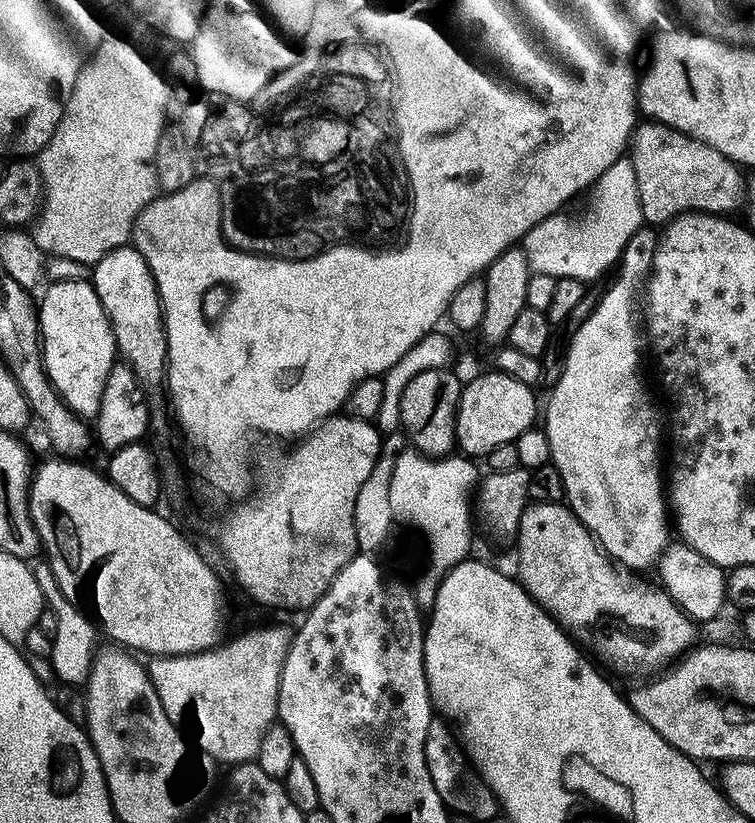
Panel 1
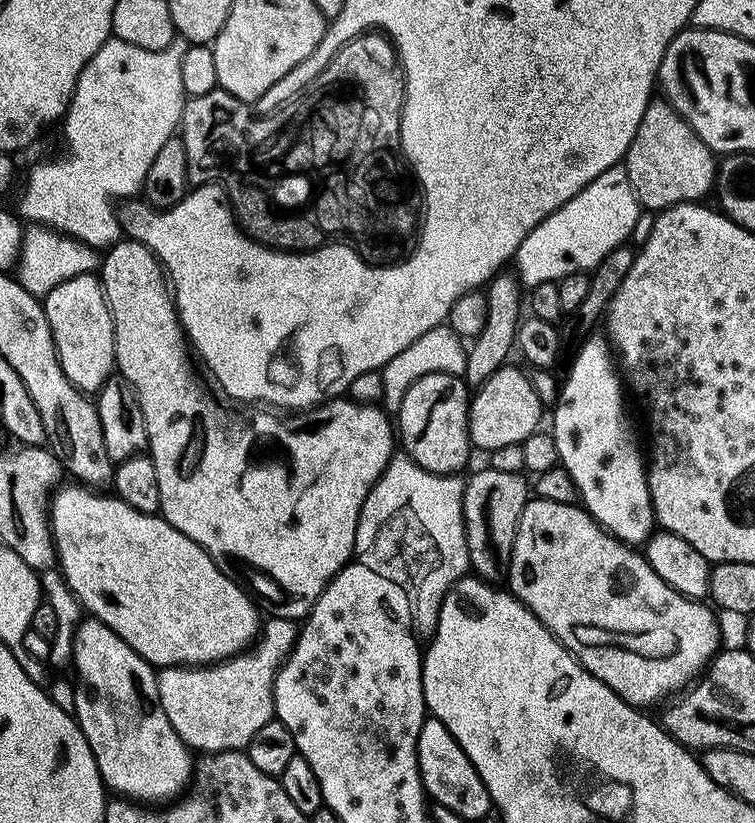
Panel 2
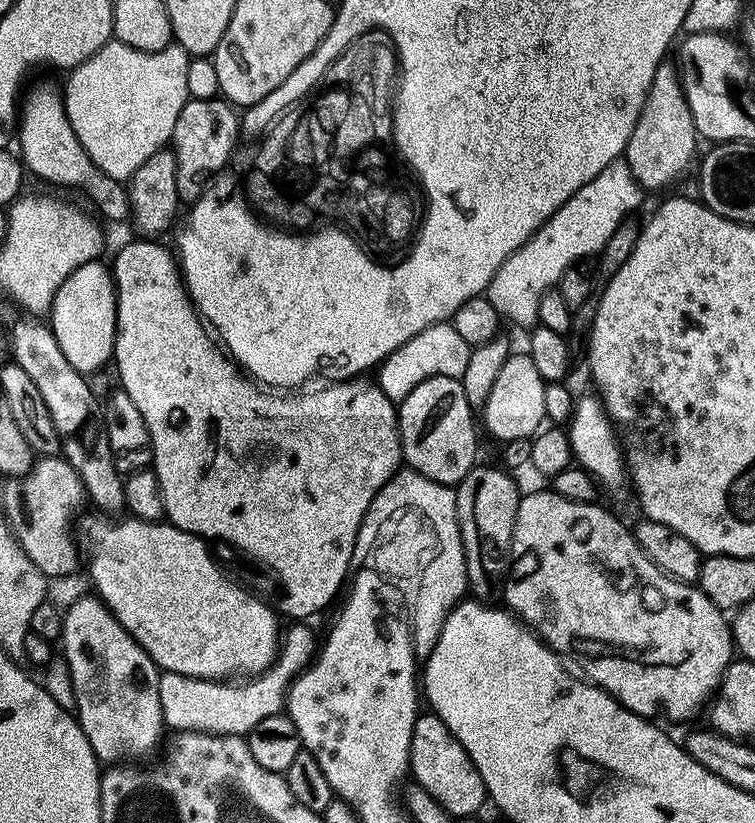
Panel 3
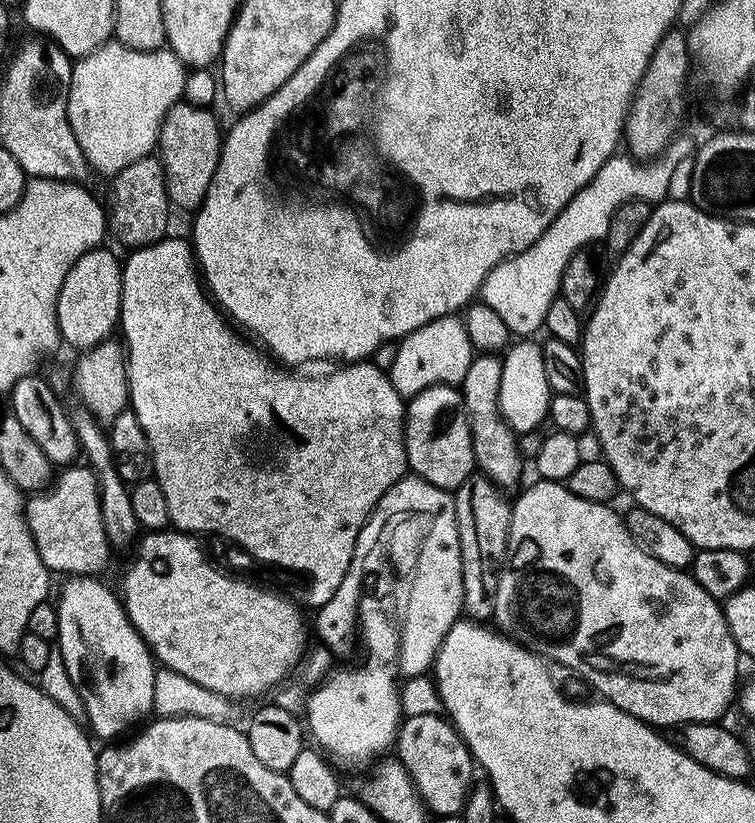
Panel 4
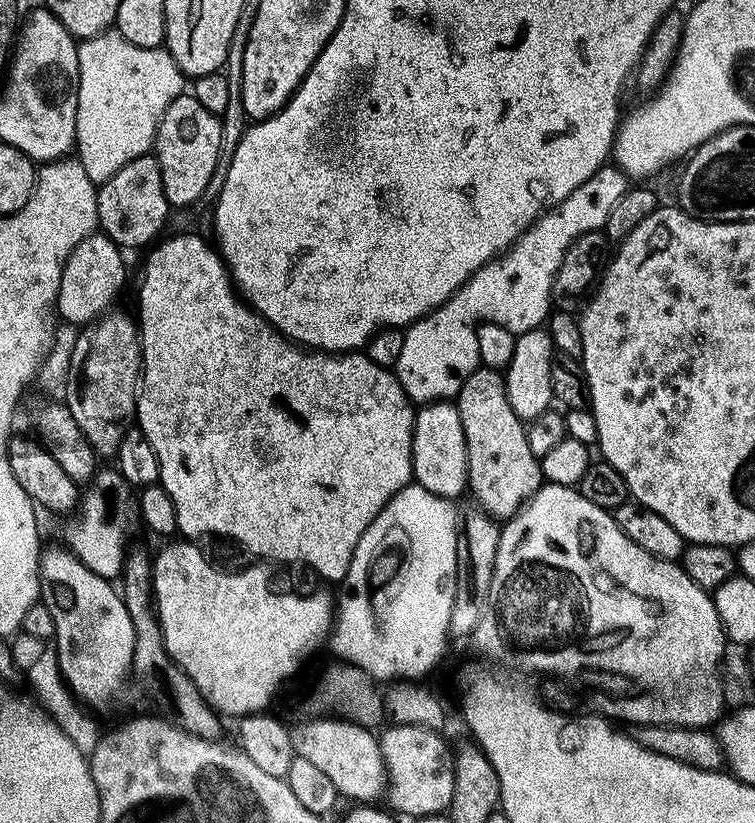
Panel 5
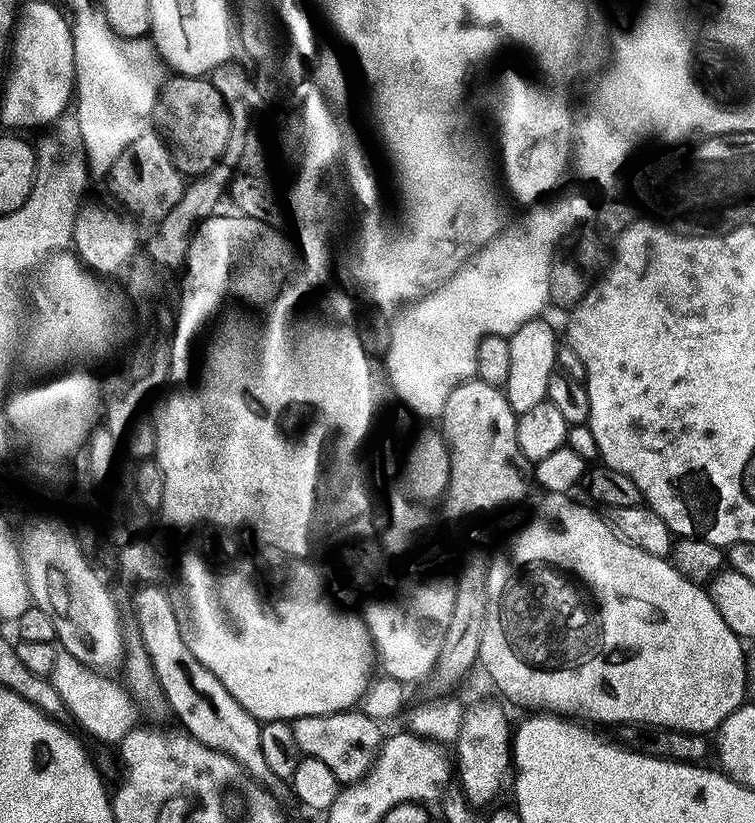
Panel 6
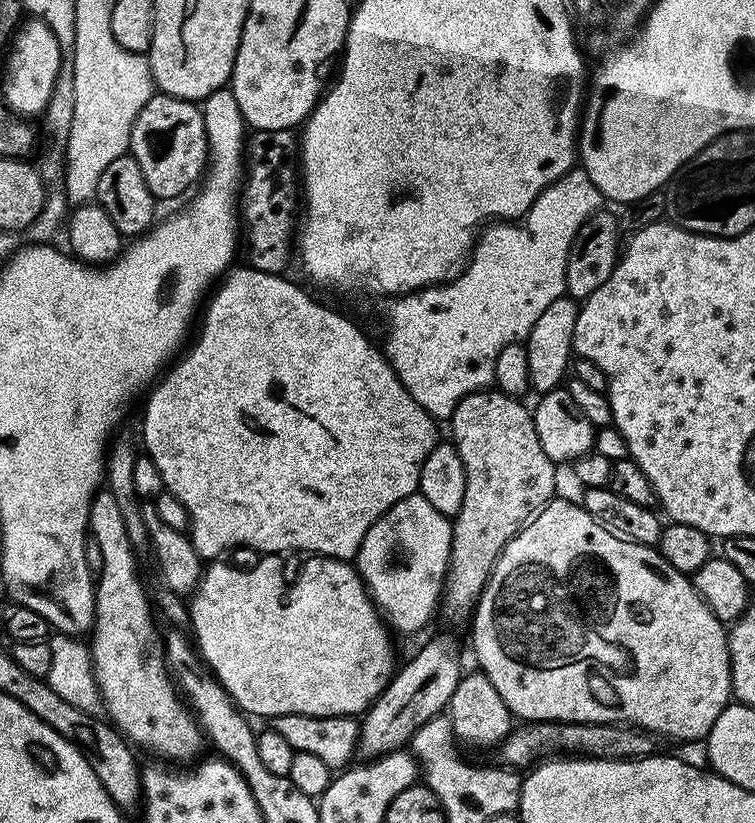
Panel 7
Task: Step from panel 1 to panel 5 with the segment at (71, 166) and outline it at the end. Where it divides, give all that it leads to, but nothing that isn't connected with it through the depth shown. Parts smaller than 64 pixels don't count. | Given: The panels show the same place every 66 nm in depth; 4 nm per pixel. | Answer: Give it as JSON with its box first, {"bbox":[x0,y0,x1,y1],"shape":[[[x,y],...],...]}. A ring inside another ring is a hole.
{"bbox":[75,30,186,186],"shape":[[[105,30],[78,44],[78,86],[76,87],[75,155],[93,184],[99,186],[132,159],[149,155],[156,138],[156,127],[170,102],[185,91],[186,77],[177,67],[167,47],[143,48],[126,42],[119,32]]]}

